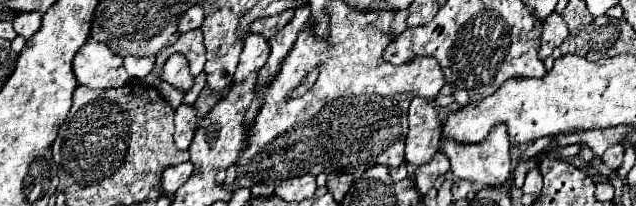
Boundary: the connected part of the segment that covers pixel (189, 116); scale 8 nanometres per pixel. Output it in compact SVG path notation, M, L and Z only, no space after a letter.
M180 104L174 116L174 122L176 122L176 132L174 132L176 146L180 150L188 150L192 144L194 130L196 130L196 108Z

